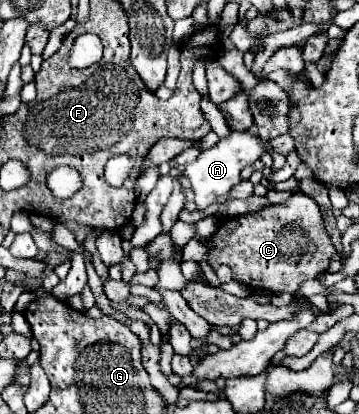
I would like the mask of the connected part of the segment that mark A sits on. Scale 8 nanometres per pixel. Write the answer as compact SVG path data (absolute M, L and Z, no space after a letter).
M246 130L246 132L230 132L226 138L220 138L212 148L202 150L198 160L188 164L186 172L184 172L190 178L198 210L210 206L212 202L216 202L216 198L228 194L232 190L232 186L242 180L242 176L240 176L242 168L248 166L248 164L254 164L256 160L260 160L260 156L264 152L268 152L268 150L274 150L274 152L278 152L282 156L288 156L294 150L294 140L288 134L280 134L278 138L268 140L268 146L264 146L260 136Z

